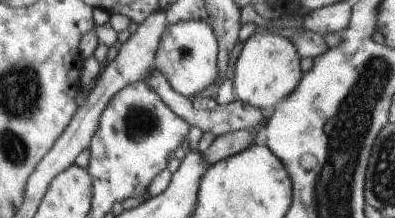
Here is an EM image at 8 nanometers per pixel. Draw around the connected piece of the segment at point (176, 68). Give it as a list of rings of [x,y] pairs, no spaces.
[[[190,19],[169,24],[163,32],[156,65],[171,85],[185,97],[193,98],[208,92],[220,77],[220,43],[210,23],[201,19]]]

